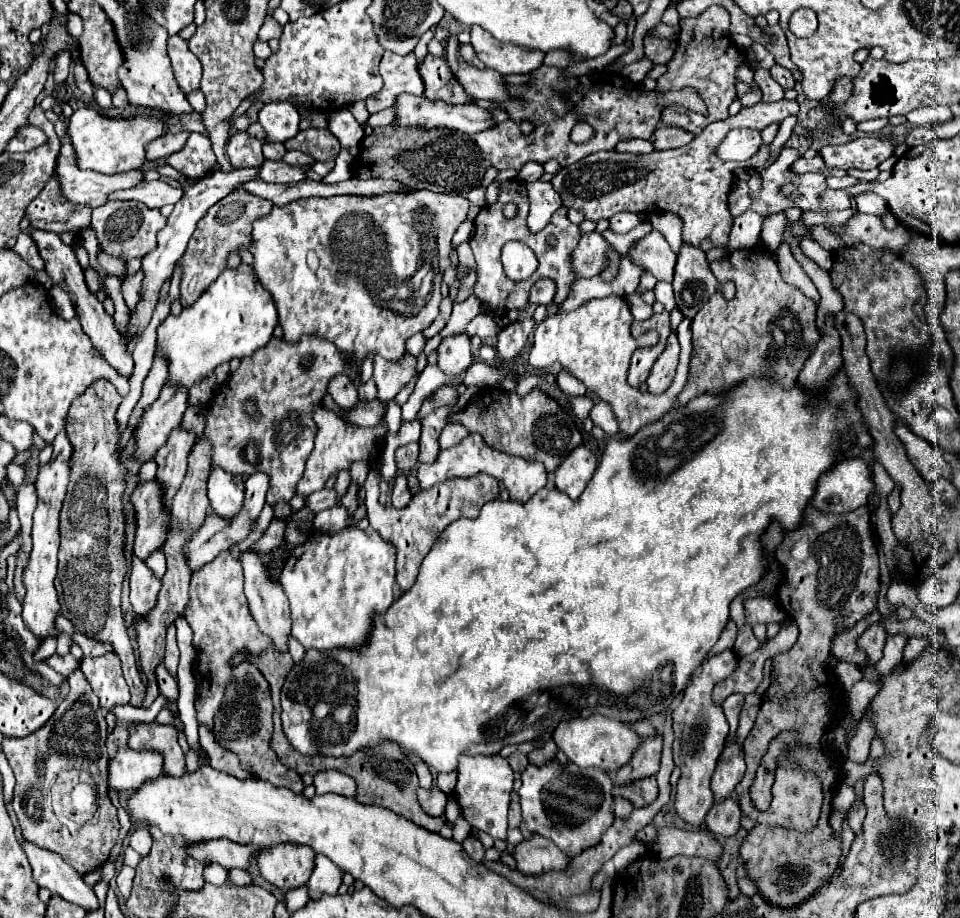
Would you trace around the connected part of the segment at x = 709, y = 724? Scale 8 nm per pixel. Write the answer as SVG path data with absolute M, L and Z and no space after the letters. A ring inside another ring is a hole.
M722 651L710 659L706 659L700 669L692 675L690 685L686 687L680 705L676 707L674 717L674 763L682 771L678 787L676 787L676 813L688 825L702 825L706 813L712 807L712 791L710 791L710 777L716 767L716 761L724 749L724 739L728 733L728 723L724 723L722 707L714 705L712 701L712 687L726 679L736 667L736 657L732 651Z

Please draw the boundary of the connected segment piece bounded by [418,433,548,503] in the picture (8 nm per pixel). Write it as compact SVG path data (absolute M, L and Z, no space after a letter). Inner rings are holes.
M476 433L468 435L464 441L460 441L452 449L440 451L440 457L436 463L432 463L432 465L422 463L418 467L418 481L420 481L422 489L430 489L432 485L436 485L440 481L454 479L454 477L474 477L478 473L486 473L486 475L492 475L498 481L502 481L506 485L506 489L510 491L510 499L518 501L518 503L526 503L534 493L544 489L546 481L548 481L546 469L540 461L526 461L522 457L500 453L500 451L492 449L490 445L486 445L482 435L476 435Z

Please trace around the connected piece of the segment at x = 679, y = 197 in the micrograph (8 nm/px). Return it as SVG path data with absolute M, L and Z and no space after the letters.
M776 101L776 103L756 103L752 107L742 107L738 115L724 121L716 121L700 135L696 135L688 145L668 151L652 151L648 155L632 155L618 151L598 151L578 163L560 169L552 185L562 197L562 205L568 209L578 209L590 221L610 219L622 211L650 213L650 211L672 211L682 219L682 241L702 251L724 247L732 229L732 215L728 211L728 193L732 189L732 175L736 167L757 168L768 159L768 145L758 151L746 163L724 163L716 157L716 147L722 143L726 133L736 127L758 131L774 121L784 121L788 115L796 116L800 110L796 101Z

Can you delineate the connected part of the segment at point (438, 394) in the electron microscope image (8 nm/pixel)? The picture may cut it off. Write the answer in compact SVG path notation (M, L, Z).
M440 387L440 389L434 391L434 399L432 399L432 401L428 401L428 399L424 401L424 405L422 405L418 417L422 419L422 417L426 417L430 411L434 411L434 409L438 409L438 407L442 407L442 405L454 405L454 403L456 403L456 389L454 389L454 387Z

